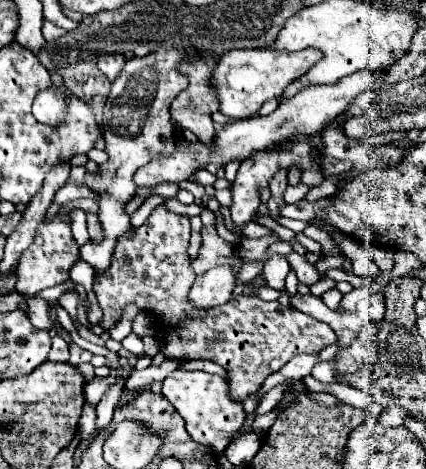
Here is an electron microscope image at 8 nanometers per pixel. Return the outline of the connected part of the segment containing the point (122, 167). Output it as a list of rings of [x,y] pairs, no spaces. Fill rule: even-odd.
[[[166,45],[166,47],[160,47],[160,49],[156,49],[156,51],[152,51],[152,53],[144,55],[144,57],[132,57],[132,59],[128,59],[126,67],[122,69],[122,75],[112,83],[112,91],[110,91],[108,103],[106,103],[104,121],[102,121],[102,133],[104,133],[104,139],[106,139],[108,161],[100,165],[100,177],[86,175],[86,185],[92,191],[106,193],[106,195],[100,195],[100,199],[98,199],[98,205],[100,205],[98,217],[100,217],[100,221],[104,225],[104,241],[100,245],[94,245],[94,243],[88,241],[84,247],[80,247],[80,257],[84,261],[88,261],[94,267],[94,271],[108,269],[116,237],[130,229],[130,217],[124,213],[124,205],[122,203],[128,201],[136,193],[134,173],[142,165],[150,163],[152,159],[170,157],[174,153],[174,149],[176,149],[176,143],[174,143],[174,123],[170,119],[170,105],[178,97],[178,93],[182,93],[188,87],[188,77],[180,73],[178,61],[194,63],[194,61],[202,59],[202,53],[206,53],[206,51],[200,51],[196,47],[172,47],[172,45]]]

